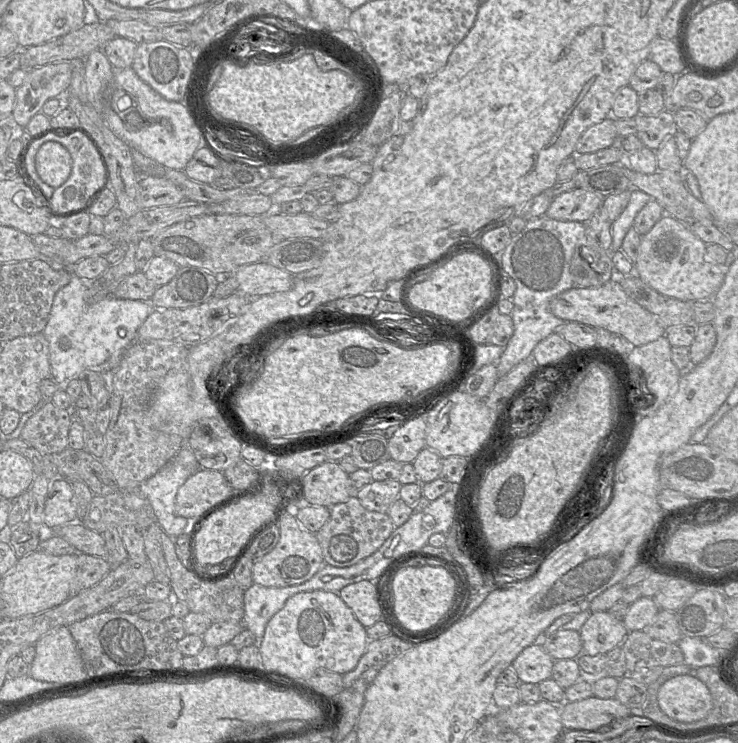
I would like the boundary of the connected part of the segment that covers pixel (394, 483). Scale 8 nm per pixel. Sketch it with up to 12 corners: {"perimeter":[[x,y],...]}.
{"perimeter":[[397,479],[372,481],[355,491],[361,505],[386,513],[398,497]]}

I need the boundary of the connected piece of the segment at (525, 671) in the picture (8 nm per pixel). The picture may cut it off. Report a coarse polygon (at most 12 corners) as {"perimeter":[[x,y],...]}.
{"perimeter":[[533,643],[511,667],[520,683],[539,684],[552,677],[554,661]]}

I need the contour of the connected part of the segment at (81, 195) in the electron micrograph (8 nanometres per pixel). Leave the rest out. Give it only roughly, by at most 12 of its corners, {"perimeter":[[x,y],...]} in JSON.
{"perimeter":[[81,132],[46,135],[70,152],[68,180],[56,188],[52,212],[78,210],[104,183],[94,141]]}

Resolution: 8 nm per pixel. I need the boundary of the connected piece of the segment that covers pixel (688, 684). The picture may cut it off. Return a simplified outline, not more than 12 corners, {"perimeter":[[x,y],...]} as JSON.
{"perimeter":[[689,674],[668,679],[657,699],[665,716],[699,721],[712,709],[707,685]]}

